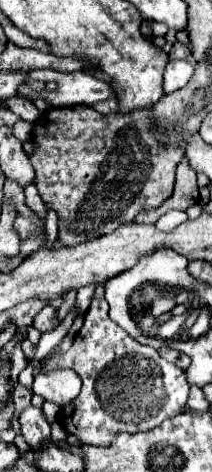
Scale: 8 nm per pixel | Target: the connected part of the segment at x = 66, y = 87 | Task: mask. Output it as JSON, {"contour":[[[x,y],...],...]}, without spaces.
{"contour":[[[52,69],[33,70],[29,77],[43,81],[43,83],[57,83],[57,91],[49,91],[44,89],[41,93],[37,93],[29,86],[23,84],[18,87],[17,94],[31,95],[33,100],[42,97],[53,103],[55,107],[69,107],[69,105],[95,105],[101,101],[107,101],[113,95],[113,89],[109,87],[109,83],[99,80],[84,71],[75,71],[72,73],[63,73],[53,71]]]}

